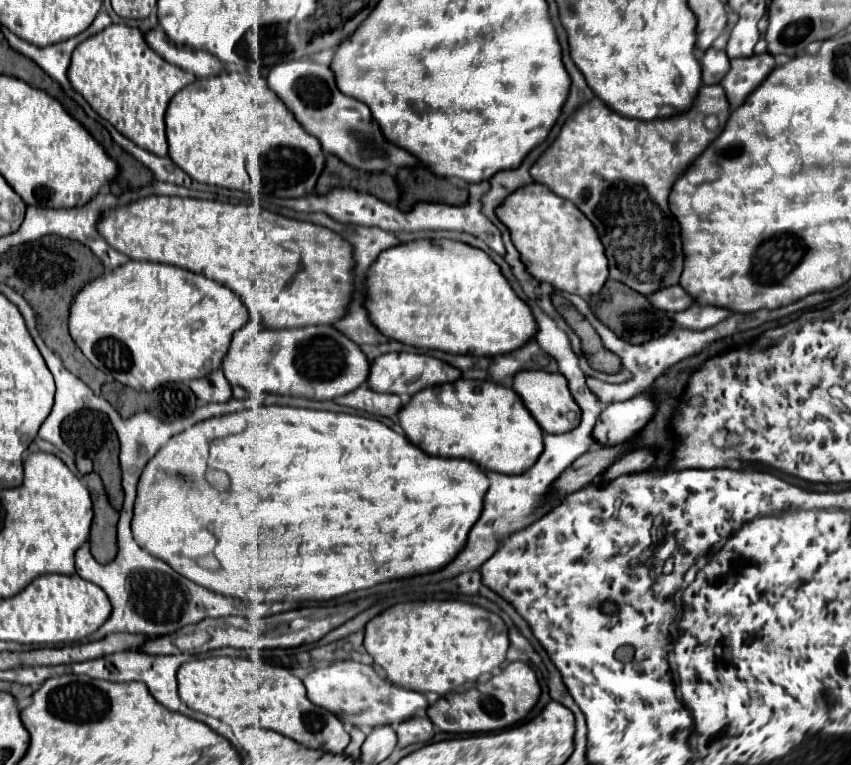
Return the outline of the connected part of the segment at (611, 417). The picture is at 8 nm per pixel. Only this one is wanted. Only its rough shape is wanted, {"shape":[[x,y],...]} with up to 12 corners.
{"shape":[[651,395],[611,403],[593,439],[601,447],[629,441],[655,413]]}

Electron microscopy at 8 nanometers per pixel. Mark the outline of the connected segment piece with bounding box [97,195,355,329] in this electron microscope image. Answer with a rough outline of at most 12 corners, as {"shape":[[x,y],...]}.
{"shape":[[143,197],[97,233],[227,285],[267,329],[333,325],[353,247],[259,203]]}

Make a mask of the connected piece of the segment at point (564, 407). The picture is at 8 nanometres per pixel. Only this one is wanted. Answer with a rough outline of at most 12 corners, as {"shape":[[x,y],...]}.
{"shape":[[519,371],[513,389],[545,433],[577,427],[561,373]]}

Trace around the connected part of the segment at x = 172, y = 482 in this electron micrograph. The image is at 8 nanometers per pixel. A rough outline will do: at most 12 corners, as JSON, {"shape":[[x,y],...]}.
{"shape":[[257,405],[145,465],[143,551],[251,603],[445,567],[489,479]]}

